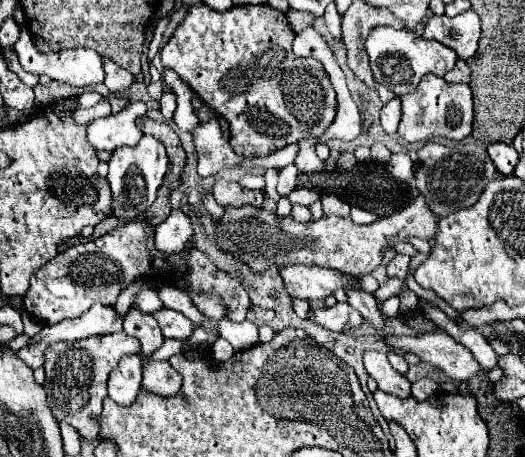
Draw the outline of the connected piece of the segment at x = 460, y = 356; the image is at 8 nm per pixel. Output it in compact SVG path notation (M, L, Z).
M434 331L434 333L422 333L422 335L416 335L416 337L408 337L408 335L386 335L382 337L382 341L394 349L394 351L406 351L406 353L416 353L422 361L442 369L450 379L454 381L466 381L468 377L472 375L480 375L480 377L486 377L490 379L492 383L498 383L502 379L502 371L500 369L492 369L492 371L486 371L478 365L478 361L474 359L474 355L470 353L470 349L466 349L464 345L456 343L446 331Z

